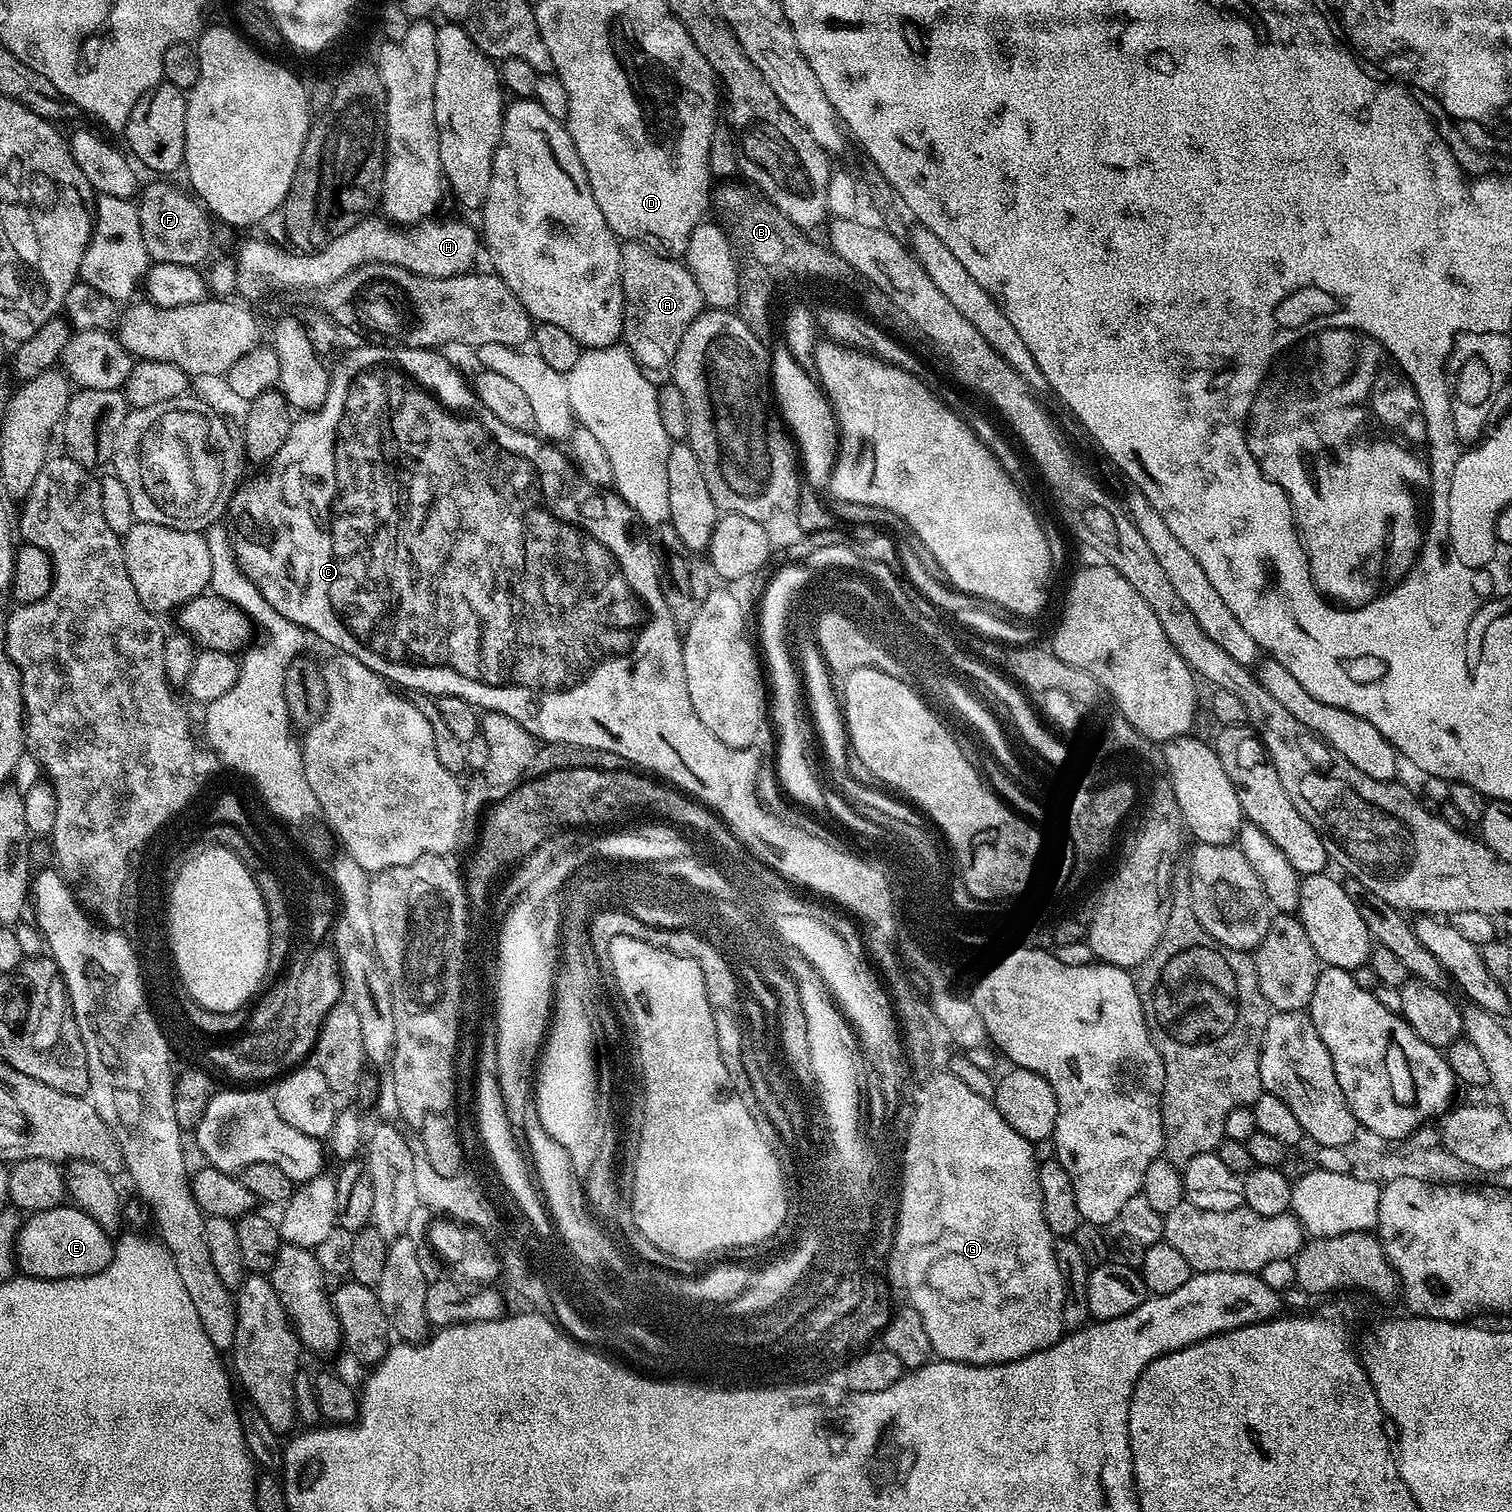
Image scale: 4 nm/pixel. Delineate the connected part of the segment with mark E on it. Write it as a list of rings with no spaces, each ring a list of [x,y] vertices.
[[[59,1206],[33,1212],[16,1234],[16,1266],[23,1275],[39,1280],[97,1276],[112,1261],[113,1237],[75,1206]]]

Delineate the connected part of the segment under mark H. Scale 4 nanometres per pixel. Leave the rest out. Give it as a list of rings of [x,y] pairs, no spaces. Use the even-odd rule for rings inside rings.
[[[372,214],[359,220],[346,230],[346,234],[334,238],[334,242],[318,252],[286,252],[268,240],[244,240],[236,252],[236,264],[232,260],[211,261],[212,269],[207,269],[206,283],[216,294],[232,294],[228,292],[237,288],[244,296],[264,296],[271,288],[280,292],[292,292],[295,288],[329,288],[338,278],[367,264],[393,264],[440,279],[471,273],[477,267],[476,259],[479,256],[481,259],[482,236],[475,223],[432,218],[426,226],[393,226],[387,219],[377,216]]]

